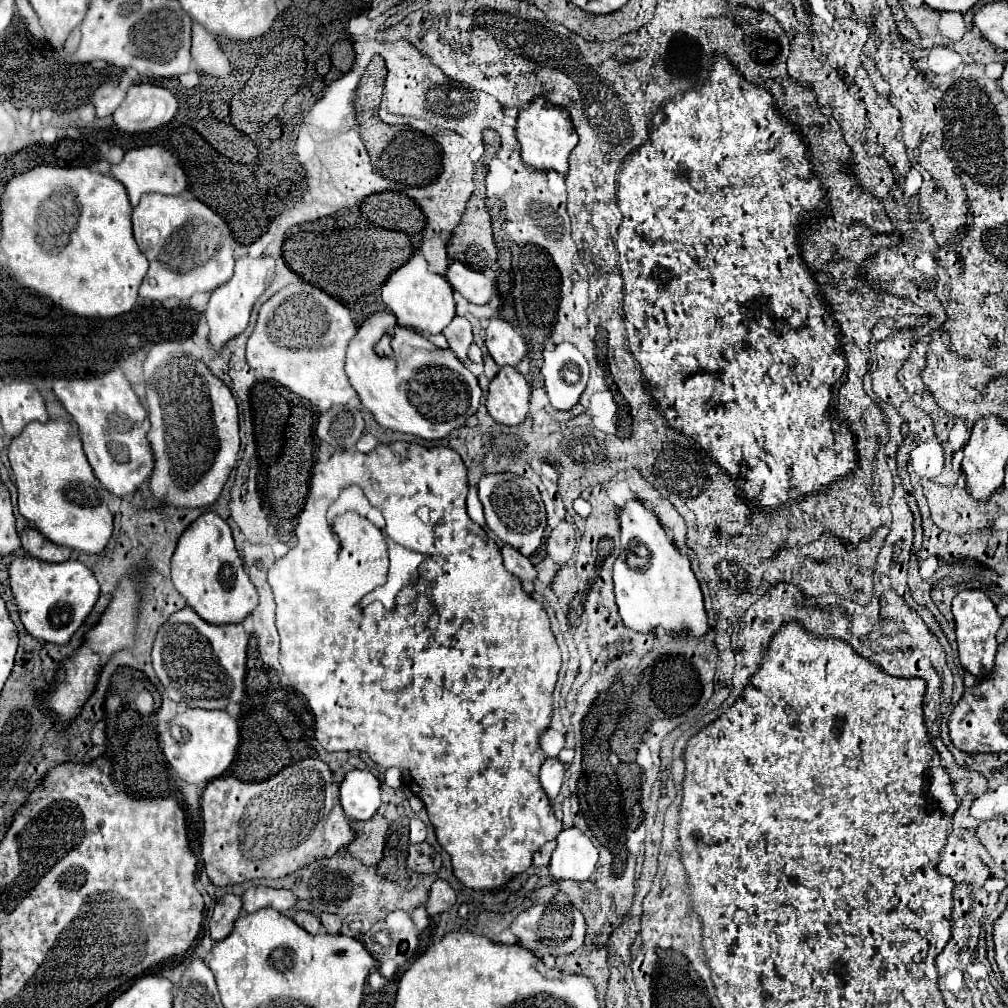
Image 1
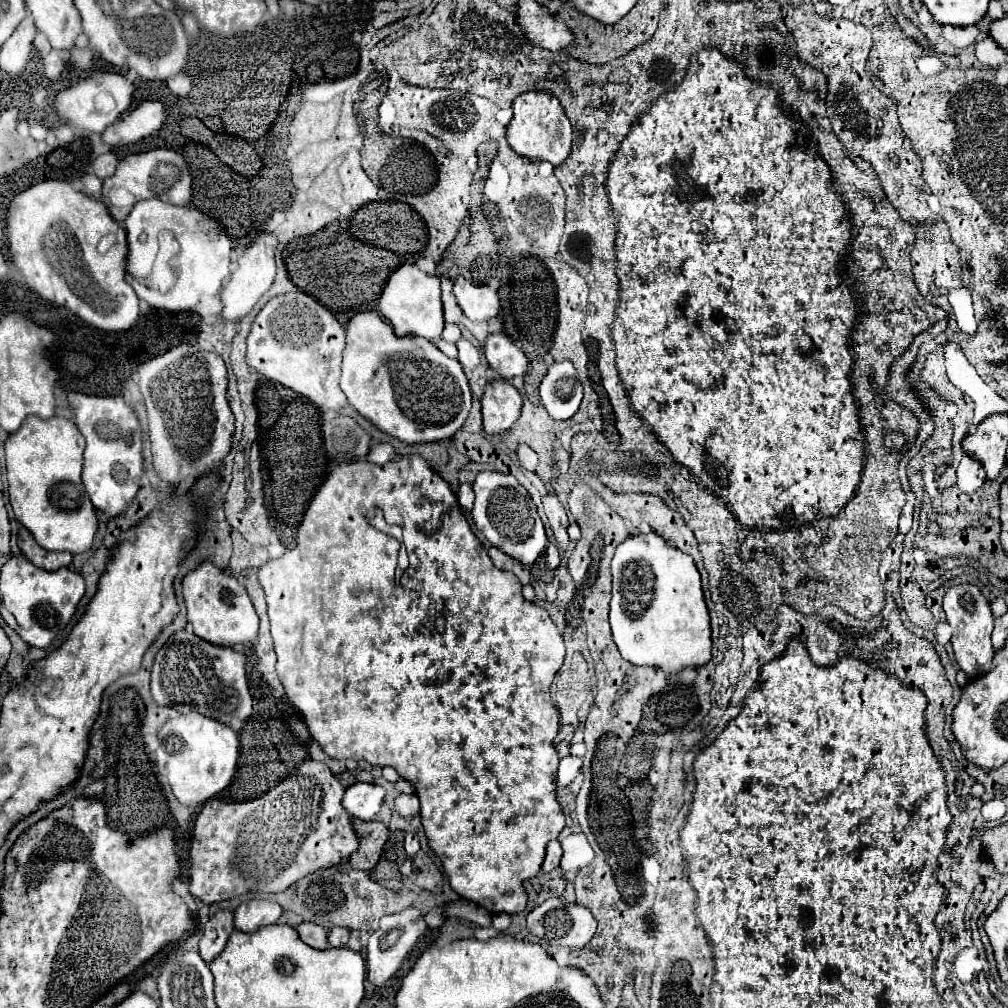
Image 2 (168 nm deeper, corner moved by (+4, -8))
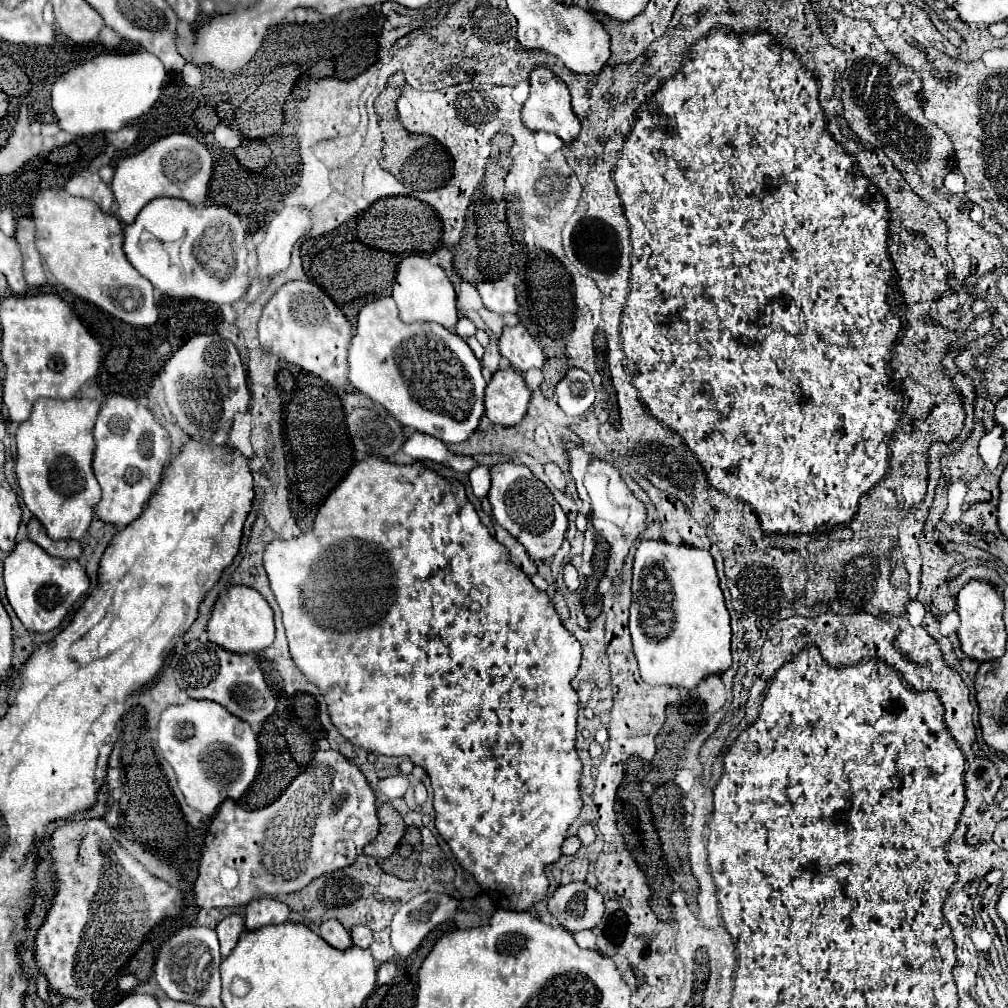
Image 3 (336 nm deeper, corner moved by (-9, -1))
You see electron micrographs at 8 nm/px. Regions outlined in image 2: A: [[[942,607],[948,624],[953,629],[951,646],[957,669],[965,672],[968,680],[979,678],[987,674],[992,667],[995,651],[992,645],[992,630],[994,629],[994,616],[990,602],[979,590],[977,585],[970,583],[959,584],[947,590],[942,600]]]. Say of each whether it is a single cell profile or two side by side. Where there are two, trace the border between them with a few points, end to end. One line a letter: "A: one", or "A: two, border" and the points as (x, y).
A: one

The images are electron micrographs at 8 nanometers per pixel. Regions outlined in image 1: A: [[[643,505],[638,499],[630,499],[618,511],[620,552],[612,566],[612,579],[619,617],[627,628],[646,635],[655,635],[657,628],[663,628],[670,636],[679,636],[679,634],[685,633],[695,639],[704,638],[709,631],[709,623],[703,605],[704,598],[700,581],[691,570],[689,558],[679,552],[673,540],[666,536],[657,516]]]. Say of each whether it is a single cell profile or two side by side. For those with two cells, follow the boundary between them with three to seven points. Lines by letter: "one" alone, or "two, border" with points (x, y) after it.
A: one

